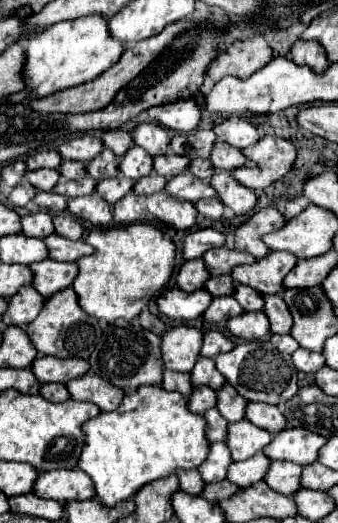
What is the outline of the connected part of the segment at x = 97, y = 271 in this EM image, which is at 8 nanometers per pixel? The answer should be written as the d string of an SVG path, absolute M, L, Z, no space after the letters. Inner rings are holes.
M136 222L126 227L92 229L84 243L94 247L92 255L76 261L78 275L72 289L78 295L80 309L96 319L114 323L116 319L134 319L148 305L148 301L164 289L174 267L174 243L164 237L154 225Z

